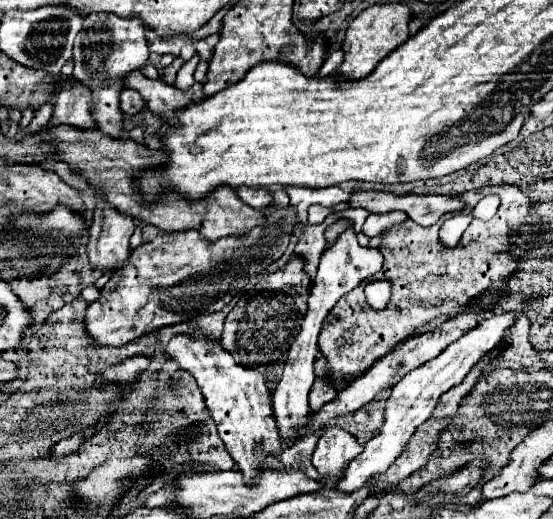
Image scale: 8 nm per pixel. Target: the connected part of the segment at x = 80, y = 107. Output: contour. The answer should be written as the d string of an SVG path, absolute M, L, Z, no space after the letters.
M77 85L75 91L71 91L71 87L65 87L57 93L53 119L49 123L93 129L95 121L91 117L91 105L93 105L93 93L87 85Z

